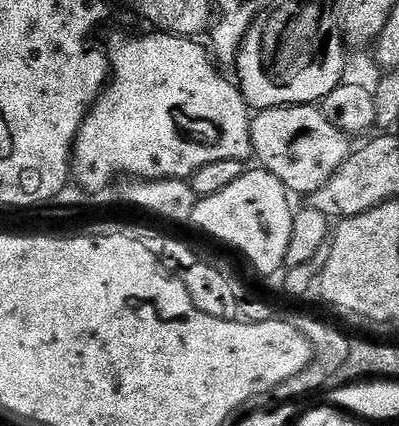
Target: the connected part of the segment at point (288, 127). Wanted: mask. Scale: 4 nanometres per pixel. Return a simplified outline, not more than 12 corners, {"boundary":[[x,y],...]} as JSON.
{"boundary":[[319,107],[261,108],[254,160],[317,192],[354,151]]}

